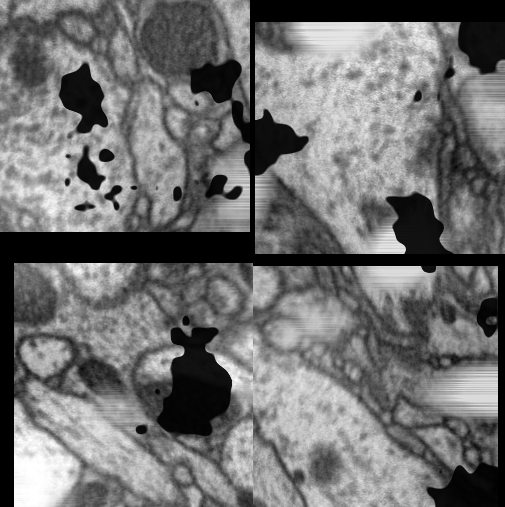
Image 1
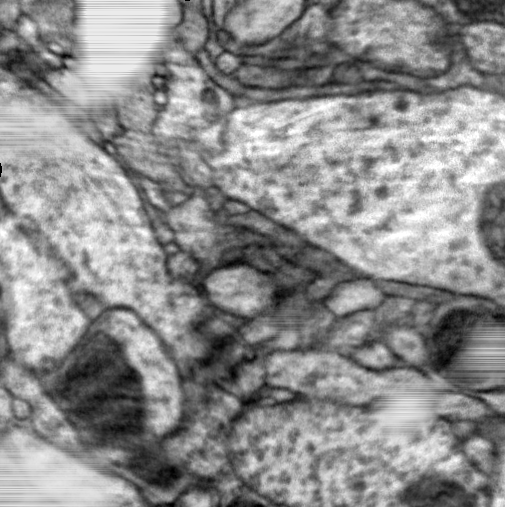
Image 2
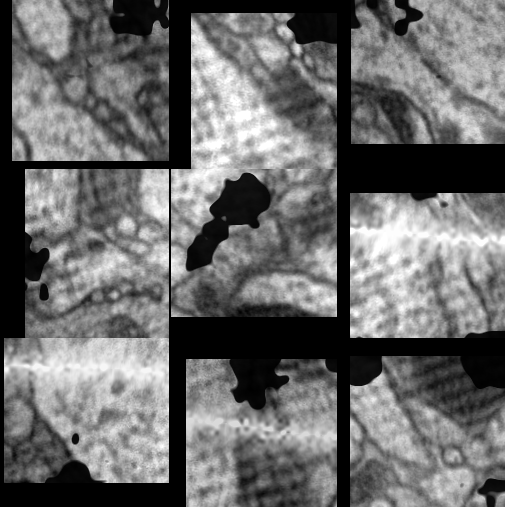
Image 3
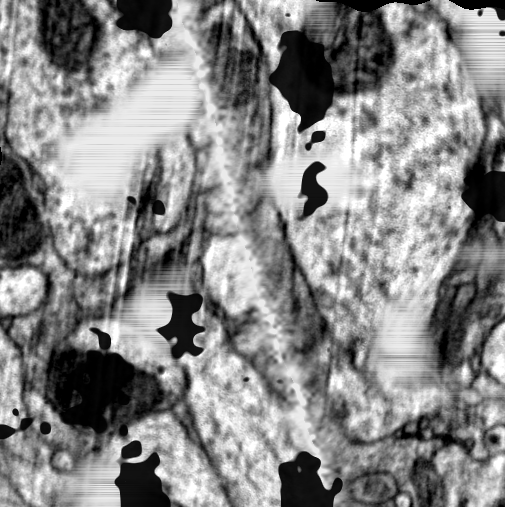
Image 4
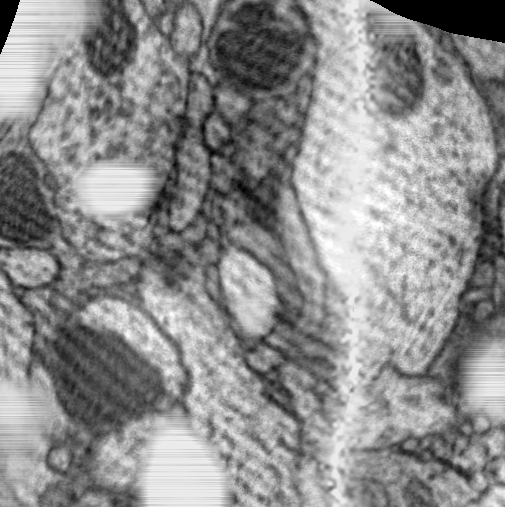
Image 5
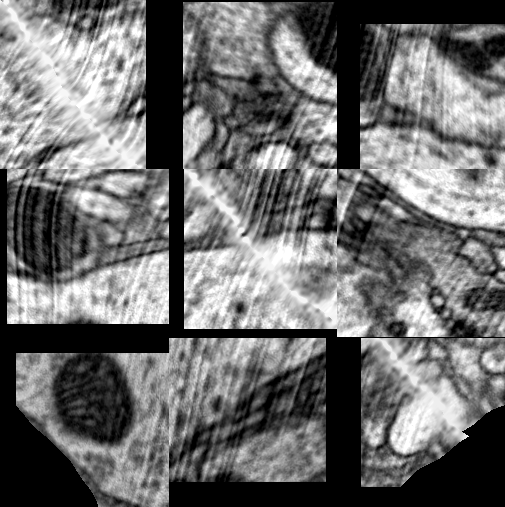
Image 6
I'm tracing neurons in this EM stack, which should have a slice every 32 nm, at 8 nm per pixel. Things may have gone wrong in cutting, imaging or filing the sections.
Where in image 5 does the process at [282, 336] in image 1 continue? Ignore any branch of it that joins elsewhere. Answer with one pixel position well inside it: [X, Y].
[264, 359]

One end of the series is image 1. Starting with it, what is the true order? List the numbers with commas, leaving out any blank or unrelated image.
1, 6, 2, 3, 4, 5

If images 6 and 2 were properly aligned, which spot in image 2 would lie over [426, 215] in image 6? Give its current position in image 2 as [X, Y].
[131, 180]

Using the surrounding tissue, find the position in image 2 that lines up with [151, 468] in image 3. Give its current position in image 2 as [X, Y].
[296, 166]

